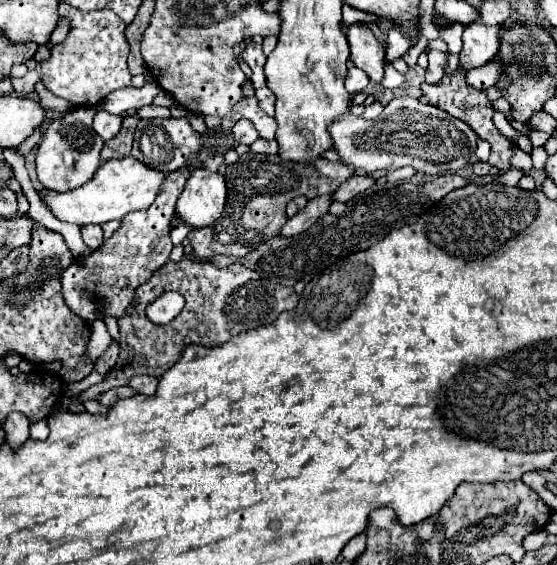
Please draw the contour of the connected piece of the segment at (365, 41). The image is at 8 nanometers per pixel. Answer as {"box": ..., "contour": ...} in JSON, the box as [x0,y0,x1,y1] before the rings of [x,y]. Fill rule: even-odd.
{"box":[347,21,385,83],"contour":[[[361,21],[347,27],[347,39],[351,45],[351,57],[349,59],[353,61],[353,65],[361,67],[369,75],[371,81],[379,83],[383,79],[383,69],[385,69],[383,43]]]}

